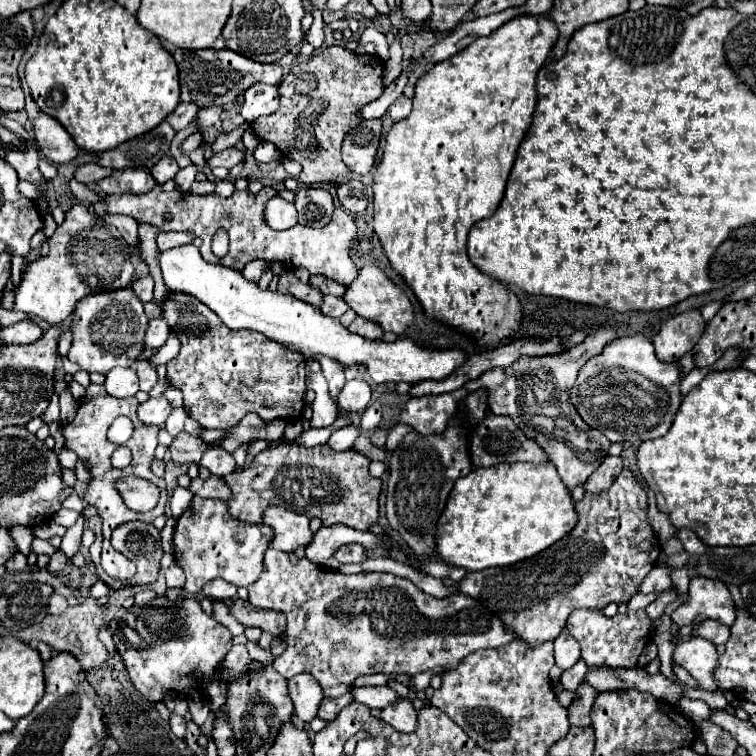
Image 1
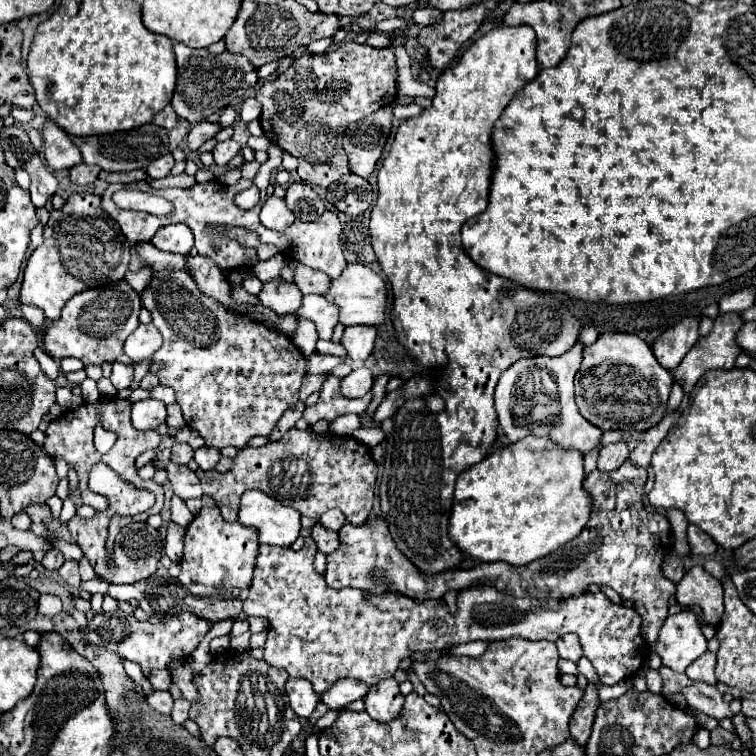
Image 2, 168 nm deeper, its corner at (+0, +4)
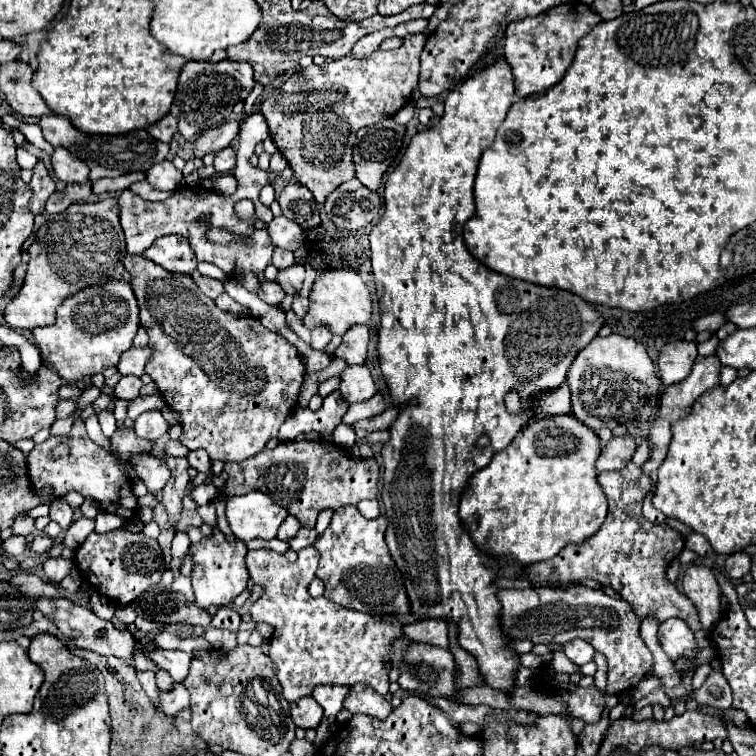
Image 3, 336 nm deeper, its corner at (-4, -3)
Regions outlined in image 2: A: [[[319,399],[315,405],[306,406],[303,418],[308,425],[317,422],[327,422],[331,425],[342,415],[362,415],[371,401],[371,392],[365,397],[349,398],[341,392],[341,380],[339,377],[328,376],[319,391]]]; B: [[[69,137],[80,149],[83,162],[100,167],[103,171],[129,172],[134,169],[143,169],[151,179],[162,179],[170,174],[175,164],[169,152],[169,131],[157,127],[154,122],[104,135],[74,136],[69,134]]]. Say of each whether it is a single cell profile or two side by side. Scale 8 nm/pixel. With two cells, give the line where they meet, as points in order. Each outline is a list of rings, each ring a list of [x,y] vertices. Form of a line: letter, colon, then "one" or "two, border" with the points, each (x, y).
A: one
B: two, border (169, 152), (154, 158), (145, 167), (145, 170)

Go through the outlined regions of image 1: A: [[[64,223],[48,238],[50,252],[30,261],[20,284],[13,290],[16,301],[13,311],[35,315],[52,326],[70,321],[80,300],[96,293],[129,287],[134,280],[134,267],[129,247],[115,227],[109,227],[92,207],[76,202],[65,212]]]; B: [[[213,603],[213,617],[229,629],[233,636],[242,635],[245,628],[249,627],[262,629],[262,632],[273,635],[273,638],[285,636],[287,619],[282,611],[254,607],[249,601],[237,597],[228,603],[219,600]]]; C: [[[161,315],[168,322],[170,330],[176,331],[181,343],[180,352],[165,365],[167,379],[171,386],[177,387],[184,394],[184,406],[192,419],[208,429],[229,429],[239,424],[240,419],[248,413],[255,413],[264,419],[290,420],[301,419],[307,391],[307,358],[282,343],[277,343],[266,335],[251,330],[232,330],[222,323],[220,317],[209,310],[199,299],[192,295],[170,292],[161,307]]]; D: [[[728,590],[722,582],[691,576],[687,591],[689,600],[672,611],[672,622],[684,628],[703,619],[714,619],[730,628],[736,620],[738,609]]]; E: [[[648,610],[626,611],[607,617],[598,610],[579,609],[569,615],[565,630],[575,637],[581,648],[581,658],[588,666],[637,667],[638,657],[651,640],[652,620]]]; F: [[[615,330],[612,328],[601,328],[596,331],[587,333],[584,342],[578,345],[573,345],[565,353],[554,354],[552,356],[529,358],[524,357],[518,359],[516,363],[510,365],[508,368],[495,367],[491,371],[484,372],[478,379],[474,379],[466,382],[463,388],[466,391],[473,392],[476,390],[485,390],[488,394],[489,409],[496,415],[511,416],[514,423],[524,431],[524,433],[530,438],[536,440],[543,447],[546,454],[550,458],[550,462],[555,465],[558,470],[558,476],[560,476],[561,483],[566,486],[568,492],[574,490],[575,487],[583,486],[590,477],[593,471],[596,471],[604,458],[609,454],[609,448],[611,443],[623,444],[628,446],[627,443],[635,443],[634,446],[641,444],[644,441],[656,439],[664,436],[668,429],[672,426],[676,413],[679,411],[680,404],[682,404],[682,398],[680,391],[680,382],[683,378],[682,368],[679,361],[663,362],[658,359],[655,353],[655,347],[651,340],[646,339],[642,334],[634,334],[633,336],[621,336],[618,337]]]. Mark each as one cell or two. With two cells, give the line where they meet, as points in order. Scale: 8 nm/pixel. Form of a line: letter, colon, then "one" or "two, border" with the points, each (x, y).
A: one
B: two, border (228, 603), (229, 610), (244, 628)
C: one
D: one
E: one
F: two, border (618, 337), (582, 365), (572, 383), (569, 396), (571, 405), (579, 416), (611, 442)

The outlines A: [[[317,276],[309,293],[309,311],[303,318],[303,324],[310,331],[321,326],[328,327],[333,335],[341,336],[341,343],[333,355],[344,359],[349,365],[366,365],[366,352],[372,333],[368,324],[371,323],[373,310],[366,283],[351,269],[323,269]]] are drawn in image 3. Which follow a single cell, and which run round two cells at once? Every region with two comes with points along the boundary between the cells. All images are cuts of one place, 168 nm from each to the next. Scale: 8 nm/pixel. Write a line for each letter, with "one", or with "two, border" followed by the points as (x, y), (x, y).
A: two, border (367, 327), (362, 324), (355, 324), (343, 337)

